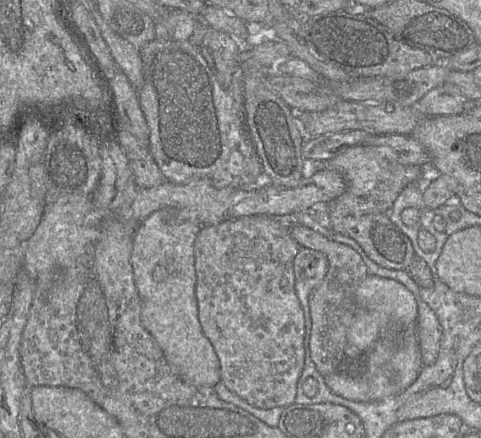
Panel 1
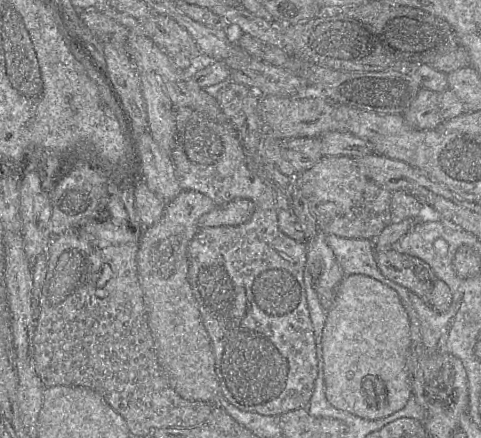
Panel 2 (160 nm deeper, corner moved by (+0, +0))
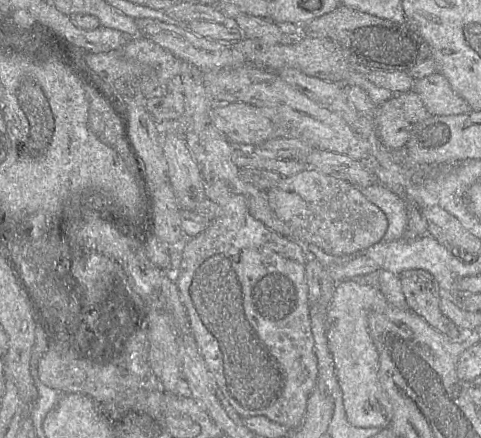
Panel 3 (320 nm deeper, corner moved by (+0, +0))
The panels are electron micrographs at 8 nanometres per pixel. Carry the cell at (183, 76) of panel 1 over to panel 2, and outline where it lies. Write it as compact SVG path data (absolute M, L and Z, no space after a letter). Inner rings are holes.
M188 108L174 110L174 115L177 132L170 159L180 188L207 196L215 207L237 199L248 199L255 205L252 218L242 225L198 230L187 250L188 281L211 341L219 396L242 411L264 416L279 417L289 411L307 409L317 377L317 358L303 279L306 244L281 232L275 193L250 170L234 127Z

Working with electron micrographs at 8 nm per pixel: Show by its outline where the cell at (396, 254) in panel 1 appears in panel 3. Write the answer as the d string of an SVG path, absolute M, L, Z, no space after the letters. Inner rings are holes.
M412 269L403 271L398 277L411 311L450 339L461 339L462 330L444 316L440 310L439 305L443 292L429 272Z

